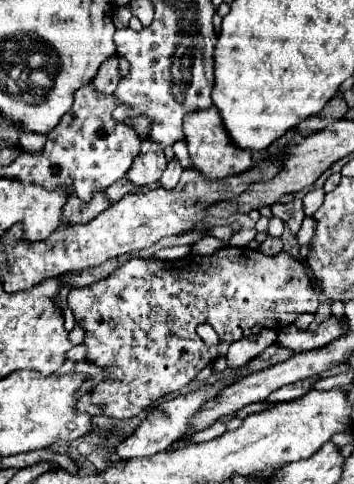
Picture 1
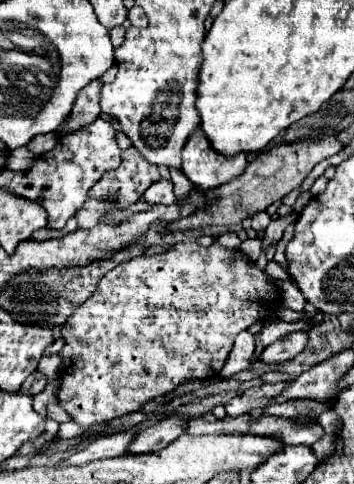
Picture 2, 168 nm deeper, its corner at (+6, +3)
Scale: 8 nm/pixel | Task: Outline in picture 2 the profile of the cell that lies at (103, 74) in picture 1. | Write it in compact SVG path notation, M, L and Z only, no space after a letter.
M90 82L88 86L84 86L84 90L80 90L80 94L76 96L76 102L72 106L72 112L68 116L68 120L56 130L58 134L70 134L76 132L78 128L94 122L100 116L100 82Z

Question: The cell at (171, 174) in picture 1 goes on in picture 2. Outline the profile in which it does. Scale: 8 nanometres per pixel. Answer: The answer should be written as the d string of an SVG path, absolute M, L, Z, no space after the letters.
M160 180L156 184L152 184L144 196L142 196L148 204L174 204L176 196L172 192L172 184L168 180Z

